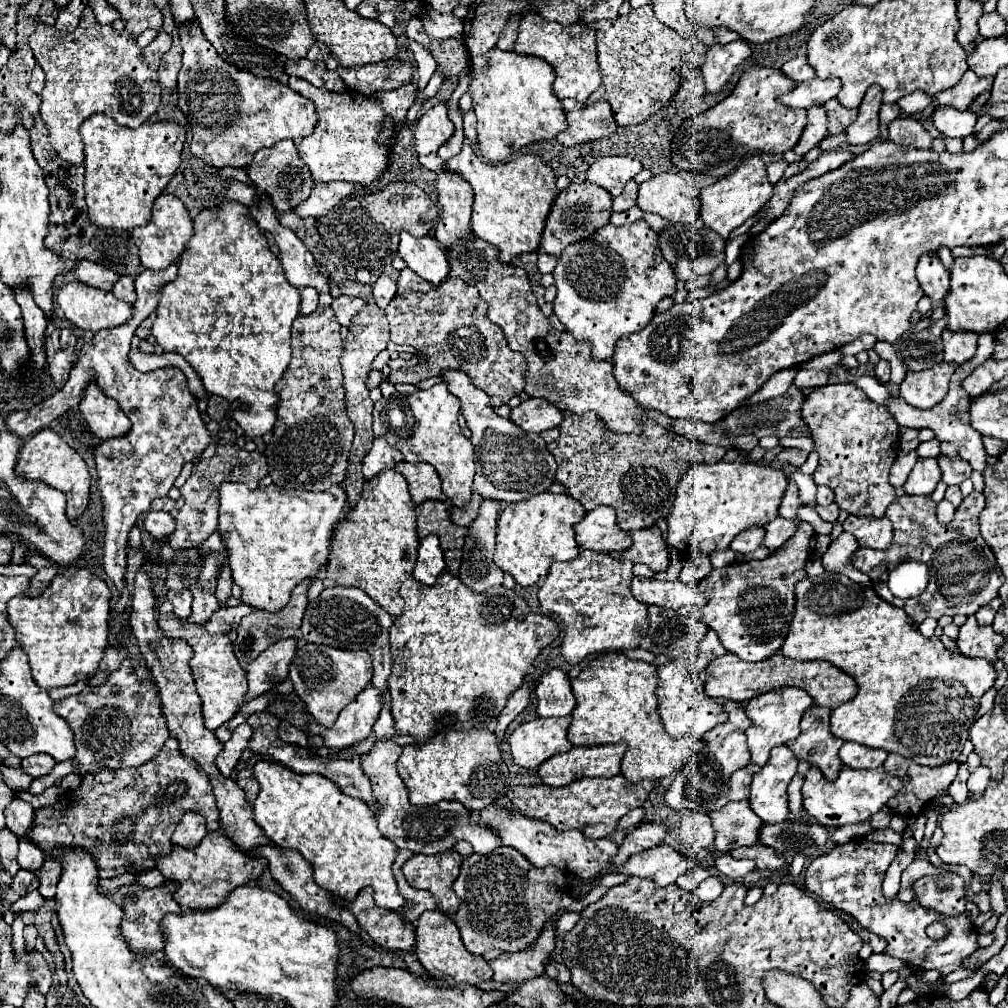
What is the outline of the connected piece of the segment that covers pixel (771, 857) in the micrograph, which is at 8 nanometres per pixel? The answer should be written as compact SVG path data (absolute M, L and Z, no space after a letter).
M747 846L747 848L737 848L731 852L733 858L751 858L757 864L757 870L765 872L765 870L779 870L785 866L783 858L779 858L777 854L771 854L771 850L767 850L767 846Z

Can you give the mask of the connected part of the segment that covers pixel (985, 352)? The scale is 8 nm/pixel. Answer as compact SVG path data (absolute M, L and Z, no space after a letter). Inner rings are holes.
M991 332L987 334L981 334L979 336L979 346L977 346L977 352L975 352L975 358L967 360L963 366L957 366L955 374L953 374L953 386L947 394L947 398L943 402L939 402L939 406L931 408L931 410L919 410L919 408L913 408L913 406L907 406L907 402L903 402L903 398L891 398L887 402L887 410L891 412L891 416L895 418L895 422L901 426L901 428L931 428L935 432L935 436L939 440L947 440L951 444L955 444L959 448L959 454L963 460L967 460L971 464L973 470L979 470L983 472L987 468L987 454L985 454L985 448L981 444L981 434L975 434L975 430L971 430L971 426L967 426L967 402L969 402L969 396L967 392L961 388L961 382L963 378L967 378L979 364L983 364L985 360L991 358L995 350L995 336Z

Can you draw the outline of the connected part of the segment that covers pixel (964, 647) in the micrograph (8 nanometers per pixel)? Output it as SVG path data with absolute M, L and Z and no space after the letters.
M969 616L961 626L957 648L963 656L985 658L989 662L997 660L997 650L1003 646L1005 638L993 630L993 626L979 626L975 616Z

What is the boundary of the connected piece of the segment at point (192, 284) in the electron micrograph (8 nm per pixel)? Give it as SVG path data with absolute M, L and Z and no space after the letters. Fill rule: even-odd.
M225 202L221 206L217 206L215 210L201 210L195 218L193 218L193 236L191 240L185 244L185 250L183 254L179 256L177 260L177 278L173 282L167 282L163 288L161 288L161 298L159 298L159 304L157 304L157 318L153 322L153 336L157 340L157 344L161 344L165 348L165 352L177 352L181 354L191 366L193 370L199 374L199 378L203 380L203 386L209 394L217 394L217 396L223 396L227 402L233 402L233 400L239 400L243 404L247 404L249 408L253 408L255 412L255 424L249 426L249 432L247 438L255 438L255 436L263 436L265 432L269 432L273 428L273 422L275 422L275 406L279 402L273 386L275 382L283 376L285 368L289 366L289 358L291 358L291 346L289 346L289 338L291 338L291 324L293 320L299 316L299 290L295 290L285 278L283 278L283 268L279 266L279 260L277 256L271 254L269 246L267 246L267 238L263 236L263 232L259 230L257 222L249 216L249 208L239 204L239 202Z

